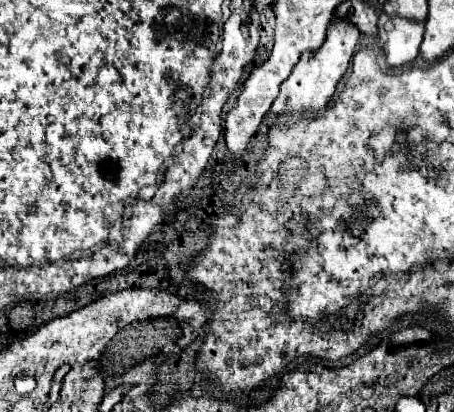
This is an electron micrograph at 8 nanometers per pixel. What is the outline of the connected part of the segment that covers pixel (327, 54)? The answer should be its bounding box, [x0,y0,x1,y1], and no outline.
[270,19,360,115]

